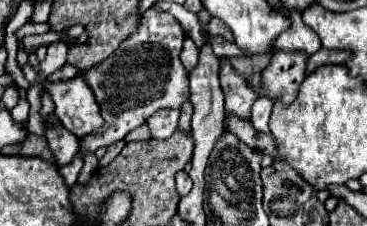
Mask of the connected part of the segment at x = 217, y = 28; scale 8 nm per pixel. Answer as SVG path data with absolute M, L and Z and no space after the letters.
M213 17L213 21L207 25L207 29L209 29L211 35L221 35L221 37L225 37L227 41L233 41L233 35L231 35L229 27L227 27L221 19L217 19L217 17Z

